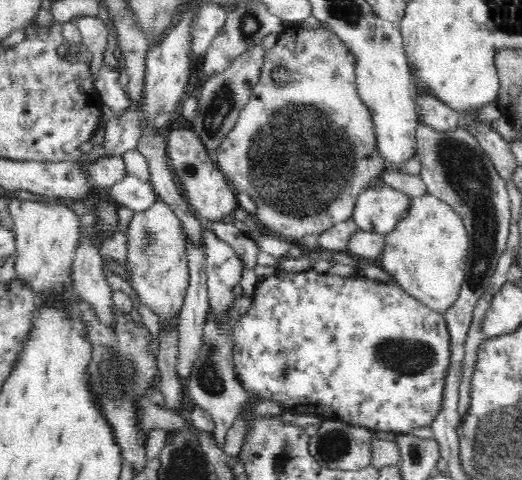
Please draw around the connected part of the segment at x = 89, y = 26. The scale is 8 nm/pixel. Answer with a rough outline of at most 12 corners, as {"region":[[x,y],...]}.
{"region":[[82,16],[73,20],[92,55],[93,80],[103,66],[109,45],[107,21]]}

